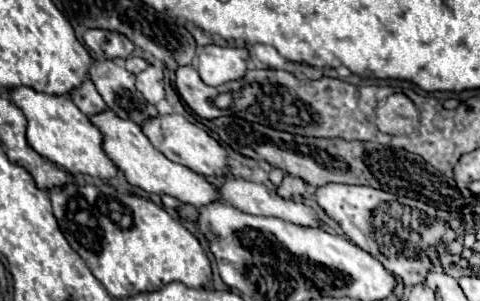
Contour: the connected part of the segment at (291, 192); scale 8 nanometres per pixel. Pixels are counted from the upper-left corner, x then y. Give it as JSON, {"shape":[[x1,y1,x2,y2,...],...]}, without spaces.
{"shape":[[285,174,281,186,277,186,277,194,281,198,301,198,299,192,301,192,301,182,297,182,297,180,293,180,293,176]]}

